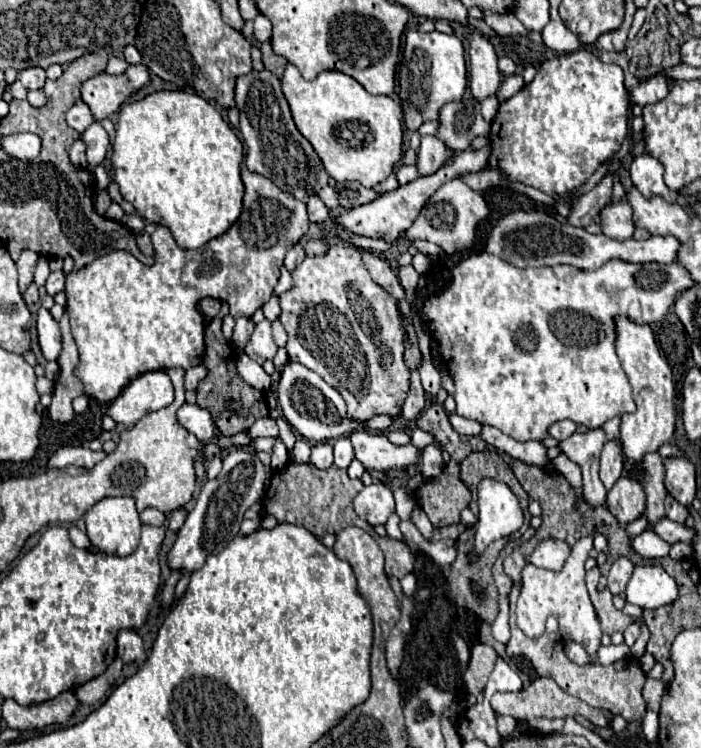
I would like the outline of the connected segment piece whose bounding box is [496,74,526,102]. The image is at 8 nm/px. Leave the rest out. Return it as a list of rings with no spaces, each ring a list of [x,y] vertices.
[[[512,74],[512,76],[506,76],[504,78],[504,82],[500,84],[500,88],[498,88],[498,92],[496,92],[496,98],[500,100],[500,102],[504,102],[504,100],[508,100],[510,96],[514,96],[516,92],[520,92],[522,88],[524,88],[524,78],[520,76],[520,74]]]

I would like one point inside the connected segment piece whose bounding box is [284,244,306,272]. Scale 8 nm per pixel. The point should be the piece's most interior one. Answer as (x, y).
(296, 255)

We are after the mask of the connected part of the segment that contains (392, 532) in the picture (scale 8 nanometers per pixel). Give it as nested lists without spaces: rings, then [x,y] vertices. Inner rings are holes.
[[[392,514],[392,516],[388,518],[388,522],[386,522],[386,532],[388,532],[388,536],[394,538],[394,540],[404,540],[404,536],[402,536],[402,532],[400,532],[400,518],[398,518],[396,514]]]

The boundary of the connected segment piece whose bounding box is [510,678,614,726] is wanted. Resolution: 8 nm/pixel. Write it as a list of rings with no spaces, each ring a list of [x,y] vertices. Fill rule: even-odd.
[[[538,678],[534,680],[528,688],[524,688],[522,692],[514,692],[510,696],[510,716],[514,716],[516,720],[530,720],[536,716],[546,716],[546,718],[566,718],[566,716],[582,716],[586,720],[590,720],[596,726],[610,726],[614,720],[614,714],[610,710],[604,708],[594,708],[586,702],[582,702],[580,698],[564,692],[552,678]]]

